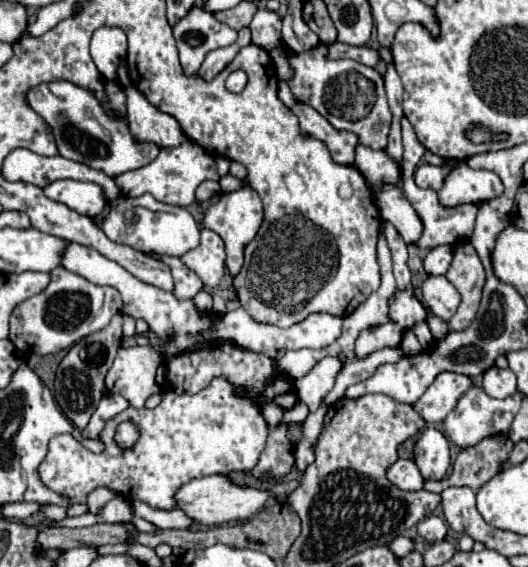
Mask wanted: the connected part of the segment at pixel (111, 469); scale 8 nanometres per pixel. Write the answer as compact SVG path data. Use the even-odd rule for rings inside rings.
M277 375L257 399L239 397L233 385L223 377L213 379L207 389L195 395L175 395L167 391L155 409L129 407L111 419L101 433L105 451L99 455L77 445L73 435L55 435L49 441L45 461L39 465L41 481L55 493L71 499L73 505L67 509L67 515L87 513L85 501L95 487L109 487L129 501L141 499L155 509L173 509L173 495L181 485L207 475L225 475L255 467L267 439L267 423L261 415L263 401L277 403L285 409L293 407L297 403L293 381L285 375ZM123 421L131 421L139 431L137 443L129 449L115 443L117 425Z

